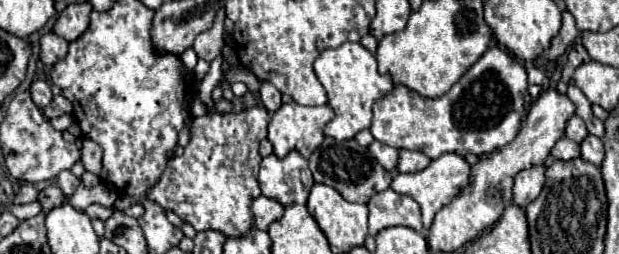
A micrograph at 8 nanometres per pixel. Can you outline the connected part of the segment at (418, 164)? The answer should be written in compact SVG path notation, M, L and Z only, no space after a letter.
M399 150L399 162L397 172L419 172L429 166L429 158L425 154L419 154L415 150Z

